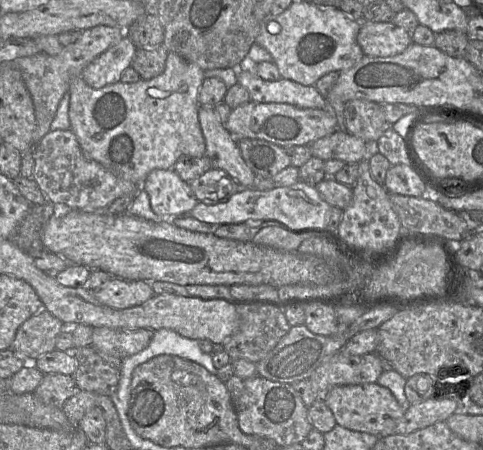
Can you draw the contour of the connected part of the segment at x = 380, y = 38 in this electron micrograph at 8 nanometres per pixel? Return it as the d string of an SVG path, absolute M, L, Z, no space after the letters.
M361 21L356 40L370 57L395 56L413 43L411 34L392 22Z

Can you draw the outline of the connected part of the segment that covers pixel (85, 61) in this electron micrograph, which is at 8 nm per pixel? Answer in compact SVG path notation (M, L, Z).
M99 25L82 31L80 38L64 47L58 55L50 56L45 53L38 53L14 61L14 66L21 72L22 79L33 101L36 119L36 130L33 132L35 146L51 130L51 123L59 103L69 91L71 81L80 77L87 65L124 36L124 30L121 28Z

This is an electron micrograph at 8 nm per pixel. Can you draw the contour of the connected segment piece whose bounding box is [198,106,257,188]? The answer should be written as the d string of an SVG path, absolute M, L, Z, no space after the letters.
M199 106L198 118L207 156L213 168L224 170L241 187L253 188L256 175L243 160L237 140L225 128L210 106Z

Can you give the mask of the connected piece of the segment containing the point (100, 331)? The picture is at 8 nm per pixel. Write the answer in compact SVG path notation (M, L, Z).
M95 327L92 347L98 352L123 360L144 350L153 333L150 329Z

